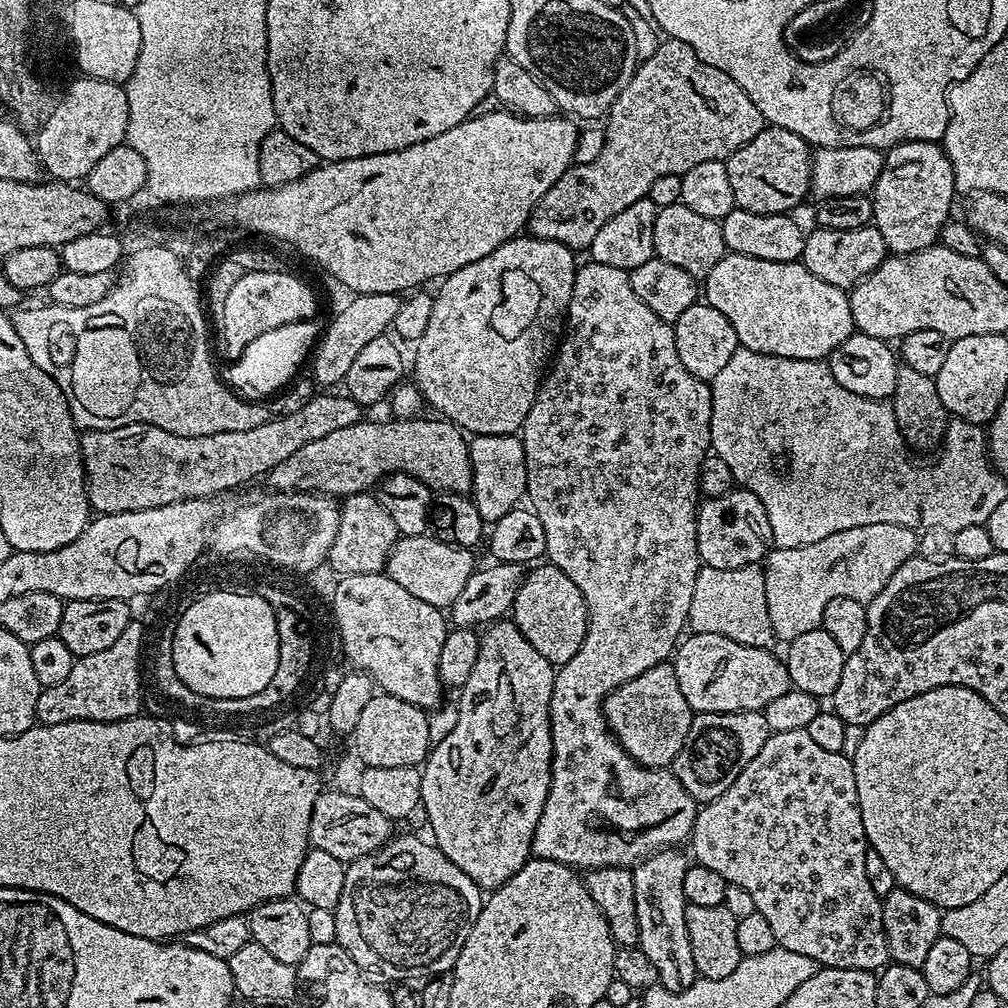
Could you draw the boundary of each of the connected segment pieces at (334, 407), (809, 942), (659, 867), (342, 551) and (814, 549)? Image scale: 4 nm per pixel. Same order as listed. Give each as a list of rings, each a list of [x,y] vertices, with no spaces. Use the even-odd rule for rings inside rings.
[[[314,394],[302,410],[294,410],[269,418],[254,430],[223,432],[209,436],[179,436],[170,434],[149,424],[127,424],[117,428],[85,431],[80,437],[80,453],[84,463],[84,478],[88,486],[88,502],[96,514],[105,512],[129,512],[130,510],[150,510],[154,506],[170,506],[183,500],[202,500],[216,498],[219,492],[240,488],[251,480],[267,477],[278,462],[286,462],[294,450],[302,450],[306,442],[314,442],[334,430],[354,426],[362,419],[362,405],[347,394],[341,396],[320,396]]]
[[[807,728],[771,733],[767,742],[762,746],[762,750],[758,750],[758,754],[754,754],[754,758],[750,758],[750,762],[746,762],[746,770],[742,770],[742,774],[738,774],[734,786],[730,786],[730,790],[726,790],[726,794],[707,801],[697,811],[690,837],[691,844],[693,852],[691,855],[694,857],[695,863],[715,870],[718,874],[722,874],[722,878],[727,884],[742,886],[742,890],[750,893],[750,898],[754,898],[757,912],[762,914],[762,918],[766,918],[766,922],[770,922],[779,947],[794,950],[794,954],[806,954],[806,958],[814,958],[817,966],[825,968],[849,968],[850,970],[866,970],[875,973],[889,963],[890,957],[882,922],[882,897],[874,894],[874,889],[870,887],[870,881],[866,878],[866,854],[870,849],[862,826],[862,810],[858,806],[858,786],[854,782],[854,766],[851,755],[825,750],[823,746],[817,746],[811,740]]]
[[[679,847],[663,848],[631,869],[638,947],[650,957],[650,962],[658,970],[660,984],[671,992],[686,990],[698,978],[684,917],[688,904],[682,894],[682,882],[690,860],[680,851]]]
[[[371,491],[345,496],[340,504],[340,525],[334,538],[334,546],[330,546],[327,567],[332,567],[337,577],[384,572],[388,566],[388,555],[391,554],[397,539],[394,521],[376,501]]]
[[[878,522],[870,526],[854,526],[854,530],[838,530],[838,534],[830,534],[830,538],[822,538],[822,542],[810,542],[810,546],[773,547],[762,561],[766,582],[766,610],[770,610],[773,637],[777,641],[787,642],[821,627],[822,614],[830,598],[841,596],[865,602],[873,600],[882,590],[882,586],[890,582],[890,574],[894,574],[894,570],[898,570],[902,562],[917,555],[916,535],[917,533],[911,528]]]

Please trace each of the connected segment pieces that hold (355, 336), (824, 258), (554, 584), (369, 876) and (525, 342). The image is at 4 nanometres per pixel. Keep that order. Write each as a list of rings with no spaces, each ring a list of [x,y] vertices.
[[[397,293],[390,294],[358,294],[354,297],[323,329],[322,335],[310,356],[312,364],[311,379],[317,385],[345,383],[350,365],[358,358],[358,350],[374,338],[385,335],[391,329],[394,318],[400,309],[401,297]]]
[[[819,226],[813,227],[804,238],[804,254],[802,262],[810,274],[822,278],[822,282],[830,282],[830,286],[838,286],[851,290],[855,284],[862,282],[888,257],[889,250],[886,238],[874,226],[858,230],[830,230]]]
[[[540,562],[525,575],[520,583],[518,594],[512,603],[510,619],[518,626],[518,630],[554,666],[570,662],[578,650],[582,650],[582,642],[588,629],[588,607],[582,598],[582,590],[558,570],[558,566]]]
[[[399,836],[389,840],[378,850],[374,850],[374,854],[366,854],[366,858],[353,860],[345,867],[346,886],[342,886],[342,898],[338,898],[338,906],[334,909],[336,917],[335,943],[341,944],[344,953],[361,970],[368,971],[369,968],[372,972],[380,971],[388,980],[417,980],[420,982],[425,978],[451,973],[453,966],[456,965],[458,954],[462,954],[462,946],[466,946],[466,938],[470,938],[470,930],[474,930],[474,922],[478,922],[482,889],[470,878],[466,878],[466,874],[462,874],[462,870],[458,870],[458,866],[454,866],[454,862],[450,862],[450,858],[446,858],[446,854],[442,854],[442,850],[437,848],[435,843],[429,842],[427,839],[425,839],[426,841],[419,840],[416,836]]]
[[[521,234],[486,254],[486,258],[478,258],[478,262],[470,262],[470,266],[443,277],[440,293],[437,291],[434,296],[434,311],[430,313],[426,334],[415,341],[416,357],[410,360],[416,389],[424,395],[425,405],[436,411],[433,413],[472,436],[515,436],[523,429],[526,414],[530,414],[530,406],[536,401],[542,373],[566,328],[578,267],[576,256],[562,242]]]

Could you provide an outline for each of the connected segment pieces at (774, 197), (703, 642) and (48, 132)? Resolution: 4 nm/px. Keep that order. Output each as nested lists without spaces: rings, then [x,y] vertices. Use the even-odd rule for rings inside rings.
[[[766,126],[746,146],[734,150],[726,161],[736,207],[754,214],[788,214],[796,210],[792,208],[809,199],[813,159],[813,149],[798,134]]]
[[[692,632],[679,641],[671,666],[678,674],[678,687],[693,713],[758,712],[792,688],[787,663],[774,653],[734,642],[722,634]]]
[[[79,79],[55,101],[34,136],[43,171],[56,182],[83,181],[94,170],[98,158],[125,143],[128,134],[127,91],[109,80]]]

